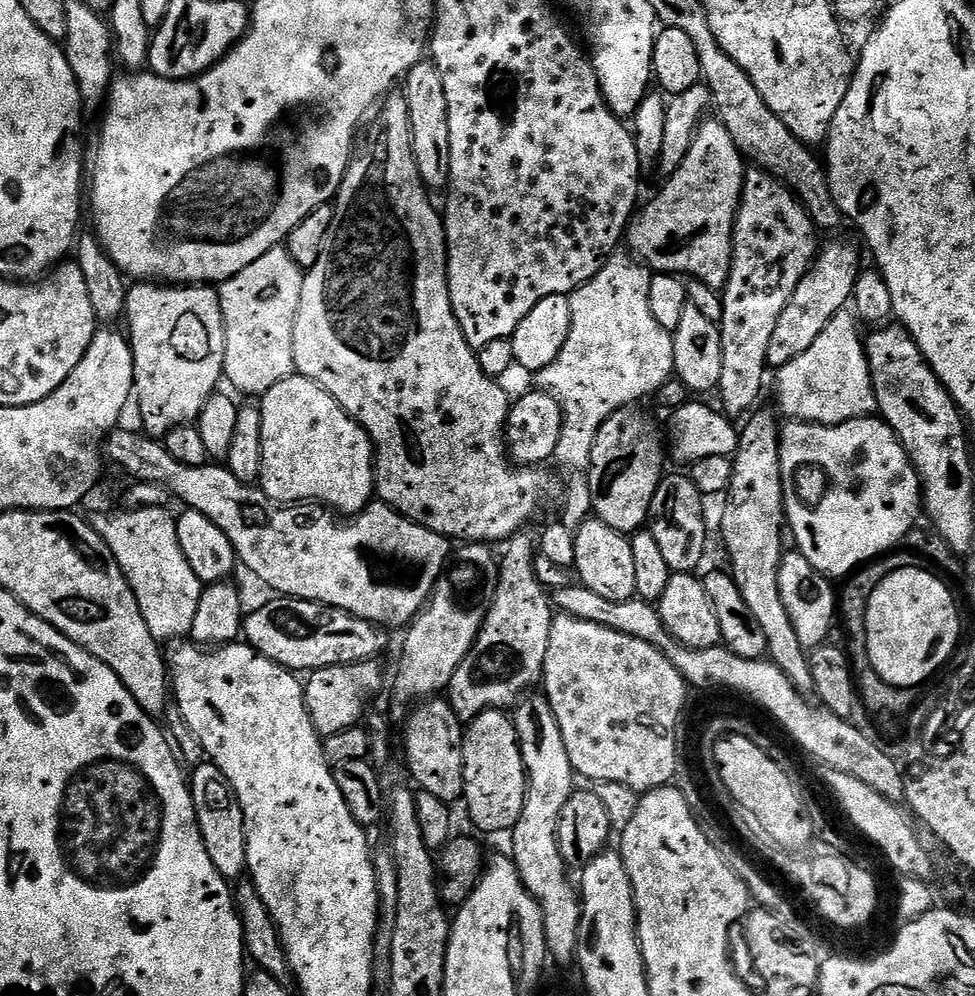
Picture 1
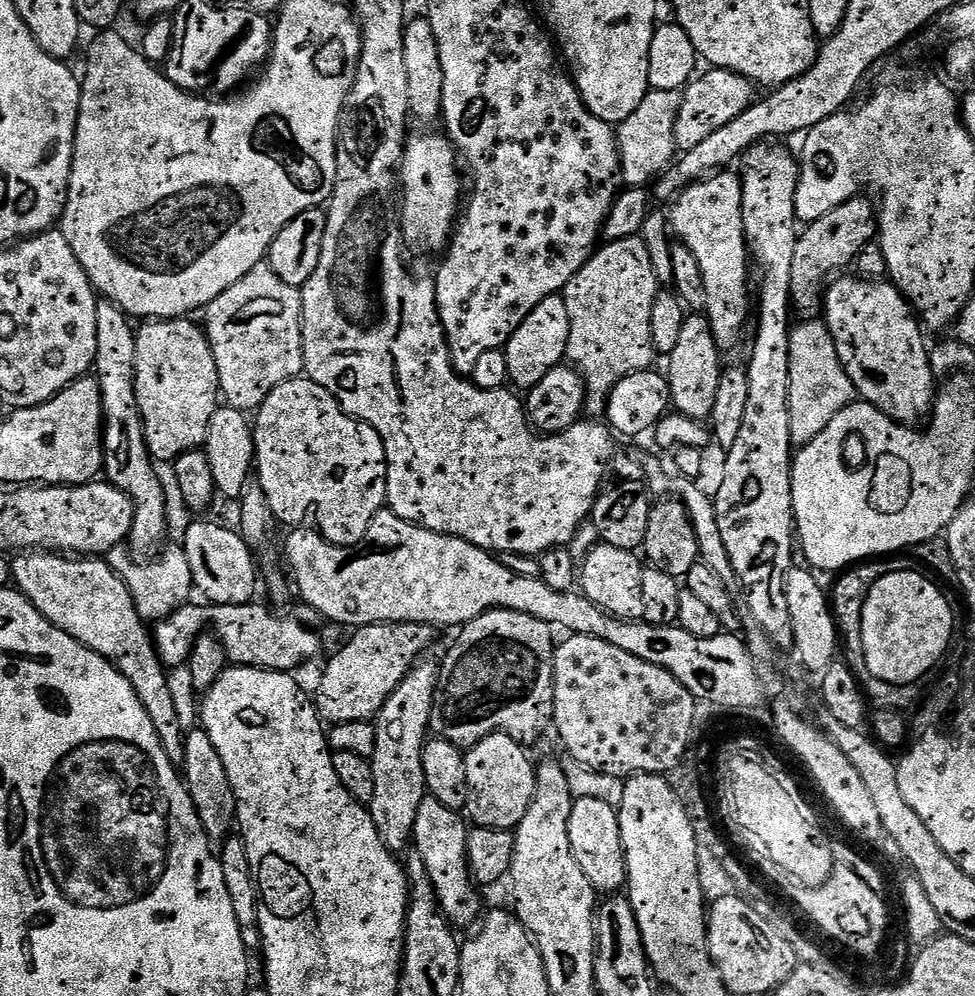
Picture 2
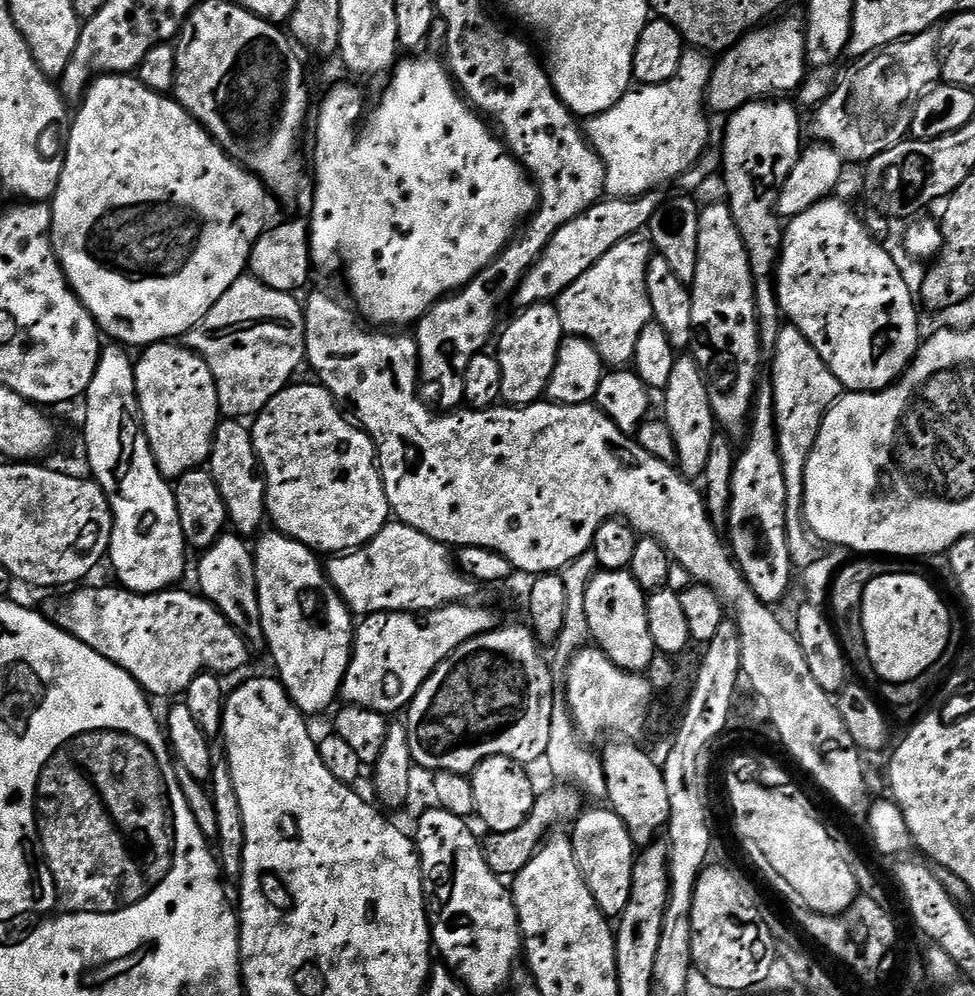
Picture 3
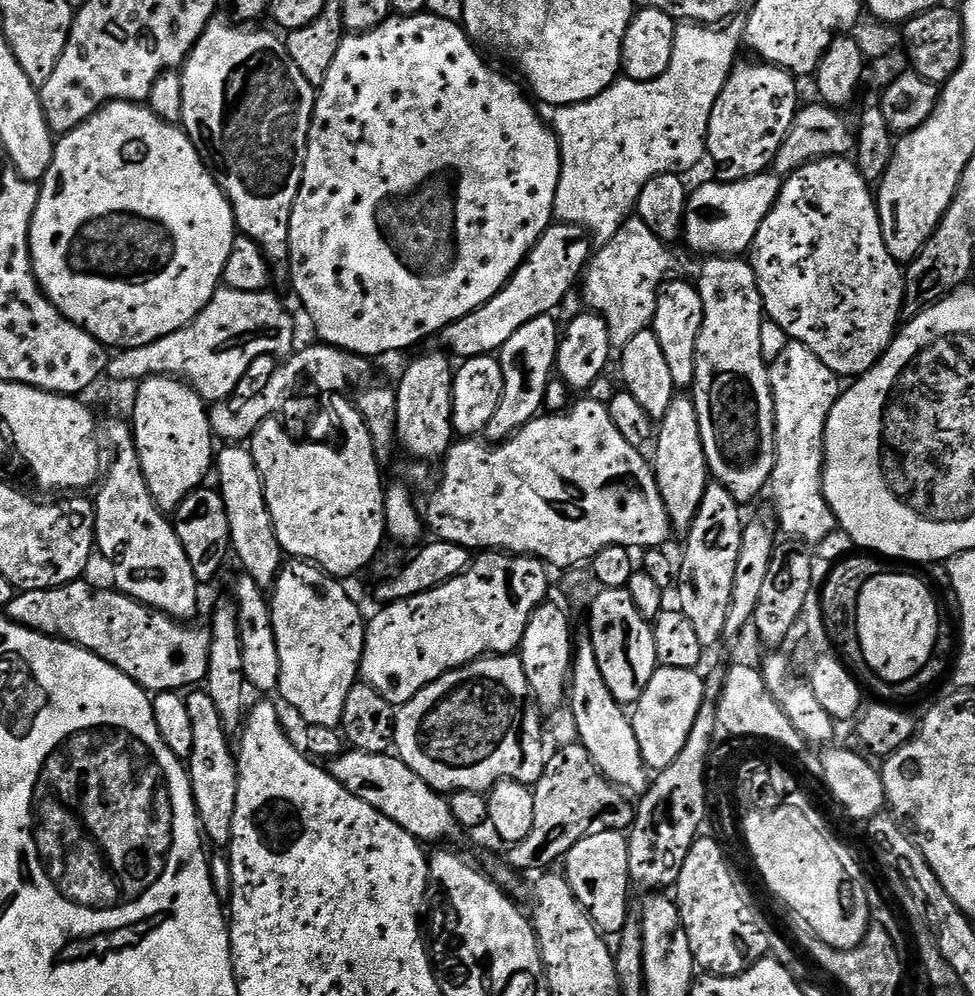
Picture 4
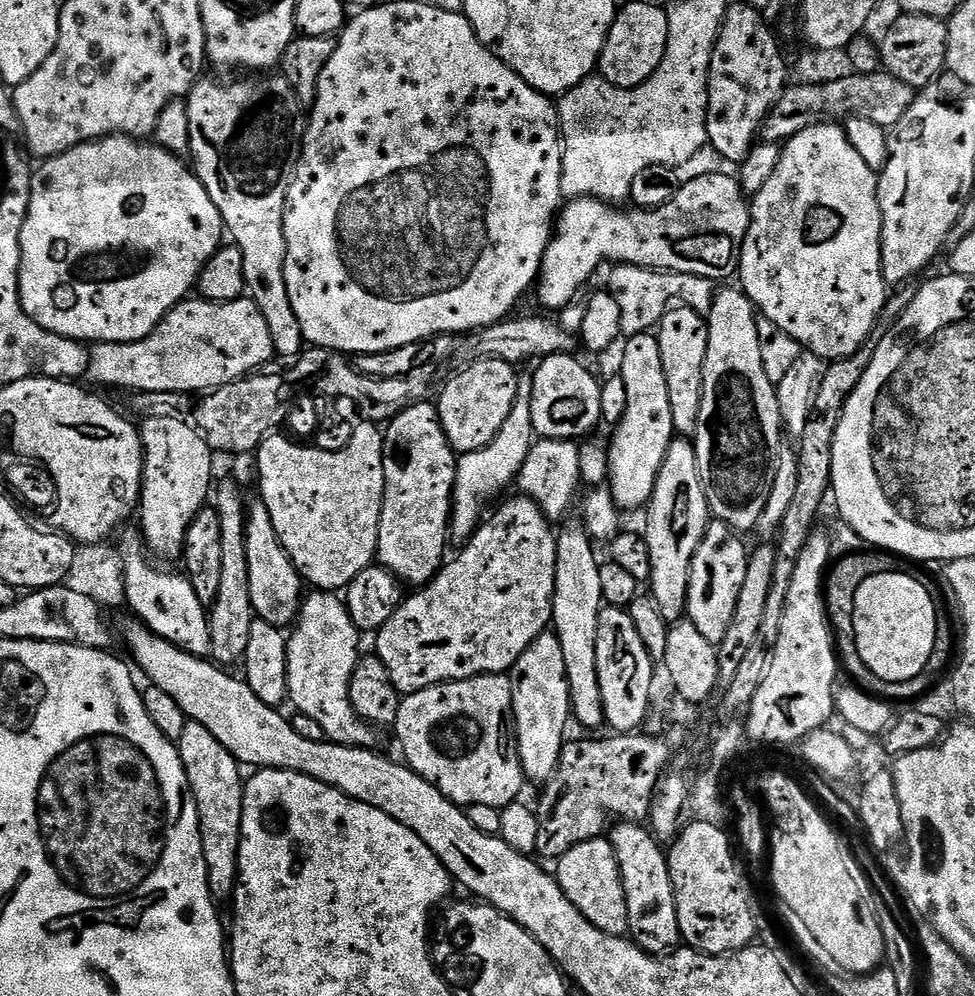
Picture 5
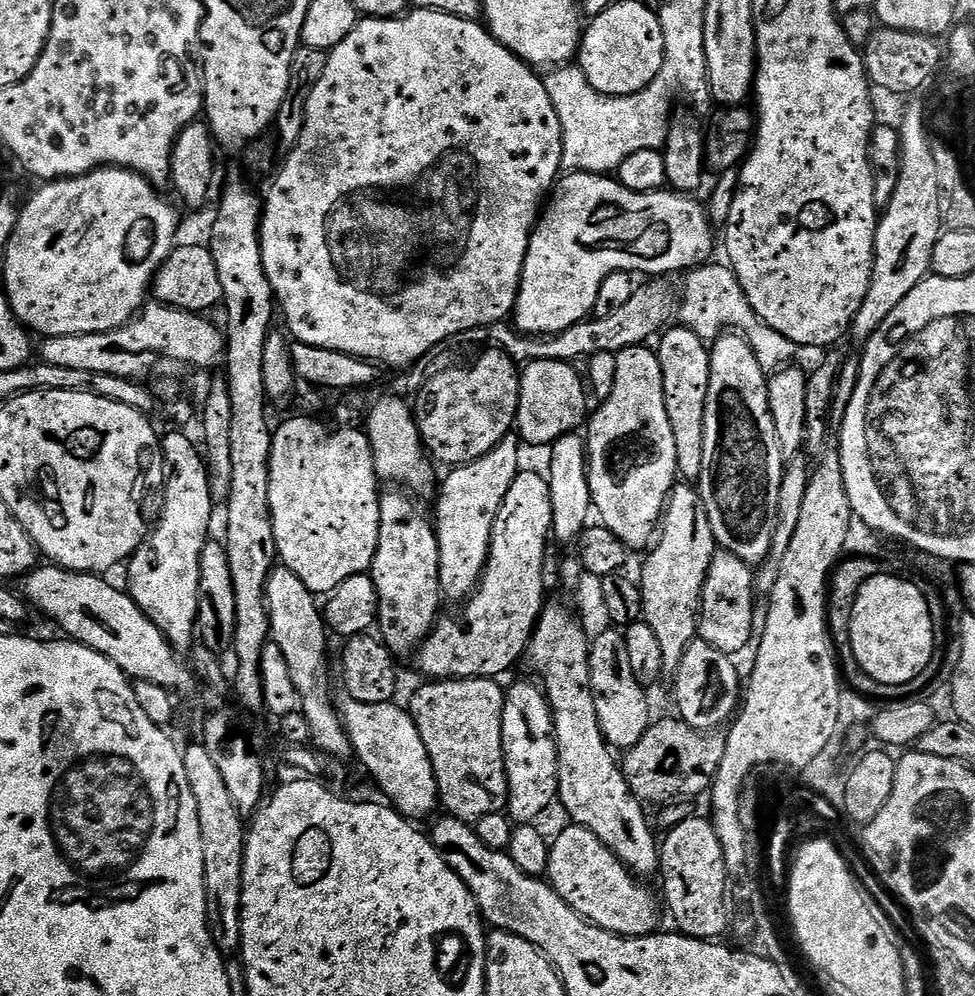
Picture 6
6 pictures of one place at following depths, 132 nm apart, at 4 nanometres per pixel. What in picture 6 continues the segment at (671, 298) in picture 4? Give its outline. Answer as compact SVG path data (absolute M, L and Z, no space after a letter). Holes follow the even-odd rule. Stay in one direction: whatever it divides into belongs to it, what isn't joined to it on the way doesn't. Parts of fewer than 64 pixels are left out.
M671 328L659 337L661 340L660 348L658 347L666 414L670 414L670 430L674 430L674 446L678 450L676 471L685 481L696 482L699 481L702 470L702 438L706 418L706 394L710 390L712 353L709 345L702 338L698 338L692 328Z

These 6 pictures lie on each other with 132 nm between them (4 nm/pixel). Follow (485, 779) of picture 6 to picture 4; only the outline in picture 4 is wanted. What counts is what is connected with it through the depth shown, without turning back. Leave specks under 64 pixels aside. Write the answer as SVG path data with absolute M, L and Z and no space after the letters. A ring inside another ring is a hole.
M519 655L481 656L453 672L444 673L442 678L414 694L410 702L399 705L394 752L410 766L410 770L414 770L414 774L418 774L418 778L422 778L422 782L441 794L462 790L487 793L500 780L516 780L519 784L535 786L542 778L546 763L546 724L540 719L540 706L533 696Z

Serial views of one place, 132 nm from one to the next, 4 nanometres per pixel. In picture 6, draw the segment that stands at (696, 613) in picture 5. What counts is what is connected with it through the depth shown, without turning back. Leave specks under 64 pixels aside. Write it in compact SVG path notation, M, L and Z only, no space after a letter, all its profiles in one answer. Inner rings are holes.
M717 550L714 558L710 562L710 568L704 579L702 586L702 594L700 595L700 610L698 613L698 636L710 646L714 646L714 650L718 650L722 654L735 657L736 652L740 652L748 643L751 645L754 640L754 632L752 636L752 627L757 627L758 612L756 616L756 603L758 597L754 589L754 568L753 565L742 562L742 558L738 558L733 552L725 552Z

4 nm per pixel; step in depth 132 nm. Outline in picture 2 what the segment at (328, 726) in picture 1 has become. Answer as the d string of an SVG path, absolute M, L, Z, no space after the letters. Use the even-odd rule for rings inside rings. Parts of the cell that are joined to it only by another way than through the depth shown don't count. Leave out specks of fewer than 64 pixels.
M368 624L364 628L357 628L351 633L348 645L341 652L332 656L332 661L324 668L320 676L320 685L314 691L314 703L321 721L329 725L342 722L358 722L359 720L375 721L376 715L386 706L390 694L416 667L420 656L436 640L437 629L430 624Z

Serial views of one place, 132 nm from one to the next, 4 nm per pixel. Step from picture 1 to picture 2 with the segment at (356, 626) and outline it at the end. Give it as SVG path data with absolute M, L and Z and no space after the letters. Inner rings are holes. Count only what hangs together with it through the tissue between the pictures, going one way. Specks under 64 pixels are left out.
M300 602L289 616L279 616L260 603L218 604L211 609L211 631L222 642L233 665L292 674L299 664L314 659L323 650L326 621L318 610Z

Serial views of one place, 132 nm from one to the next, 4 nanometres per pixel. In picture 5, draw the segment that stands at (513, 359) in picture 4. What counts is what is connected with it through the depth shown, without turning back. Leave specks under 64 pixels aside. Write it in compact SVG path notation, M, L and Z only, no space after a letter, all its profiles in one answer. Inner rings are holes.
M525 374L519 379L514 410L510 410L506 422L502 422L502 430L498 430L494 442L482 446L482 450L465 452L457 459L450 532L455 539L457 536L460 542L467 541L468 537L480 527L488 500L494 499L511 480L513 483L519 477L520 467L526 462L532 449L536 436L534 426L531 424L532 377Z

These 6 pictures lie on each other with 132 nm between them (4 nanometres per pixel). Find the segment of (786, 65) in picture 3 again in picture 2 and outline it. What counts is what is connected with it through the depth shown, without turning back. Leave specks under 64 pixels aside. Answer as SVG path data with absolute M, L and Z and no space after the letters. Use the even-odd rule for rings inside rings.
M712 68L704 71L688 81L687 88L682 92L684 101L681 102L680 108L675 109L674 138L677 149L681 153L694 150L694 146L706 142L706 138L710 138L714 130L722 130L726 122L734 122L734 118L738 118L754 103L753 81L725 68Z

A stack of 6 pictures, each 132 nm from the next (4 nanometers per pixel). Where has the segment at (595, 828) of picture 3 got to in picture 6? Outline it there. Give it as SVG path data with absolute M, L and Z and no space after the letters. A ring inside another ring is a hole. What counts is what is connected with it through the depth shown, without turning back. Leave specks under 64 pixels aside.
M567 826L557 834L556 840L550 844L550 862L546 879L552 889L564 899L577 914L589 920L590 923L605 928L608 932L618 932L630 936L641 935L642 929L645 933L652 934L661 927L660 916L656 913L656 900L648 888L643 888L641 881L633 876L624 867L616 855L600 841L590 830L579 826Z

